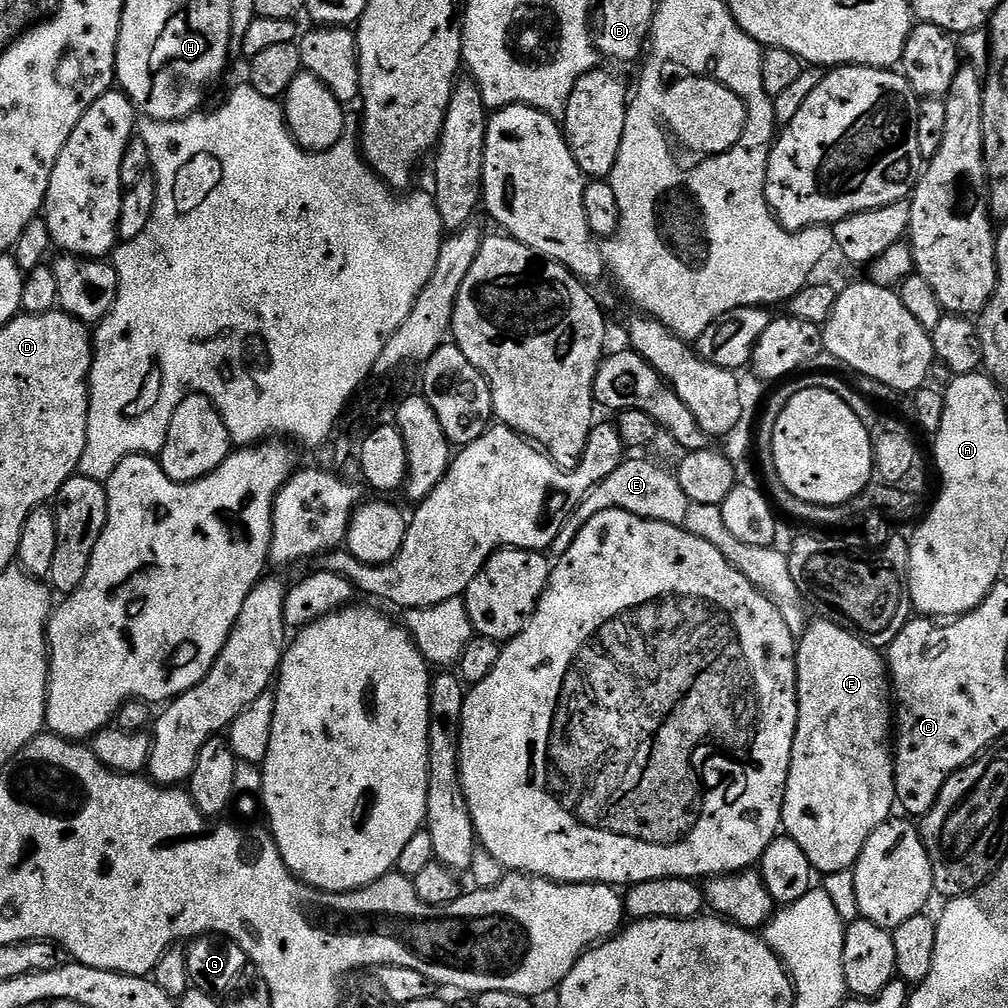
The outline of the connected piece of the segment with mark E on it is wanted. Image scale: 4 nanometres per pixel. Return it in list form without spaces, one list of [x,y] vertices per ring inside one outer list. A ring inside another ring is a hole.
[[[626,458],[617,470],[614,470],[609,477],[604,478],[582,500],[571,512],[570,518],[566,518],[565,522],[562,522],[562,528],[559,530],[558,536],[554,538],[554,542],[551,543],[548,549],[549,555],[559,558],[566,553],[573,545],[574,538],[578,536],[578,531],[582,530],[586,522],[590,518],[594,518],[595,514],[601,513],[602,510],[622,509],[636,517],[683,527],[686,520],[686,511],[688,511],[690,504],[691,501],[686,498],[685,491],[682,490],[681,484],[677,482],[671,471],[666,472],[654,463],[642,458]]]

